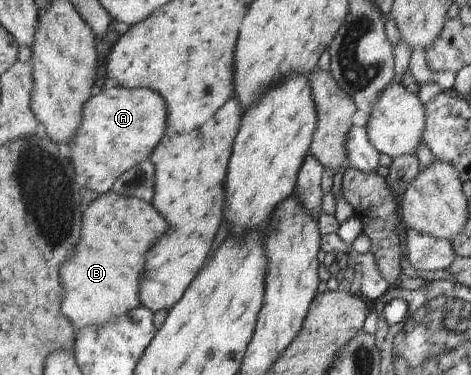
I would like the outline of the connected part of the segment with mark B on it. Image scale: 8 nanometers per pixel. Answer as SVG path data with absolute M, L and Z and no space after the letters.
M112 189L92 200L82 215L81 235L71 257L71 269L69 259L59 269L59 281L65 291L60 310L77 330L101 325L141 306L138 281L142 278L146 251L168 227L153 205L119 195Z

